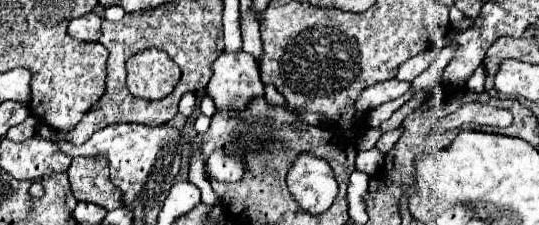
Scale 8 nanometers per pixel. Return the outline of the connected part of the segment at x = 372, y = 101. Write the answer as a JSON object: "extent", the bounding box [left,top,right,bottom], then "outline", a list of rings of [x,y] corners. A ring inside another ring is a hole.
{"extent":[354,78,410,114],"outline":[[[394,78],[392,80],[386,80],[386,82],[378,82],[374,86],[370,86],[368,90],[364,90],[354,108],[356,112],[360,114],[368,114],[370,110],[374,110],[376,106],[388,102],[388,100],[394,100],[394,98],[400,98],[402,94],[406,94],[410,90],[410,84],[408,82],[396,82]]]}

